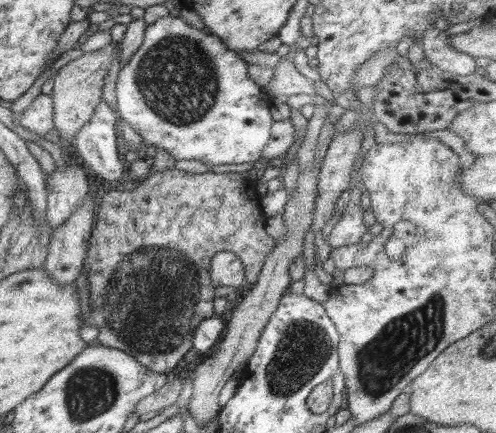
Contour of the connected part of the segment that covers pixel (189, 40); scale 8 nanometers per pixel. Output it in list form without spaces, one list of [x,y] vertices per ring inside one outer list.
[[[164,16],[158,18],[152,25],[147,25],[144,33],[143,43],[140,44],[138,51],[128,59],[126,65],[121,67],[117,75],[117,84],[115,85],[117,113],[128,125],[137,131],[145,145],[152,145],[159,147],[169,153],[175,160],[180,159],[194,159],[194,161],[201,161],[208,167],[213,165],[226,165],[226,163],[250,163],[254,162],[259,165],[259,160],[267,146],[268,140],[271,138],[271,129],[274,123],[272,113],[270,113],[271,96],[265,89],[256,85],[252,79],[248,77],[247,67],[249,64],[243,60],[243,57],[235,51],[232,51],[227,44],[220,38],[215,37],[200,29],[194,29],[192,25],[182,19],[180,16]]]

